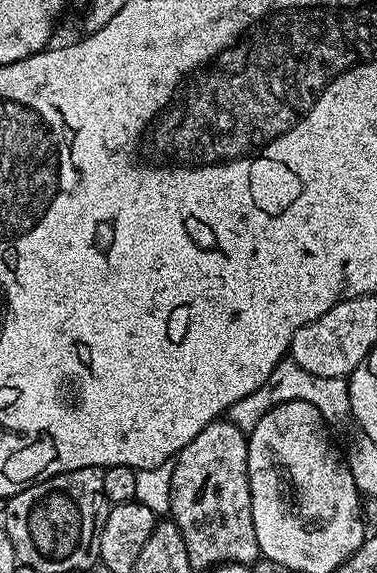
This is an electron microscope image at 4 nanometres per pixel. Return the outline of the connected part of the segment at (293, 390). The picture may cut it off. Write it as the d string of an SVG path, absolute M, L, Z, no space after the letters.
M286 358L278 362L275 370L271 370L267 382L263 382L263 386L259 386L259 390L247 394L247 398L239 398L239 402L235 402L235 406L229 408L227 419L235 426L239 426L239 430L248 434L255 430L255 426L259 426L263 414L267 414L275 406L296 400L311 402L311 406L315 406L315 410L319 410L321 417L330 426L341 424L345 419L348 421L351 416L348 379L319 378L319 374L307 374L307 370L303 370L303 366L299 366L291 358Z

